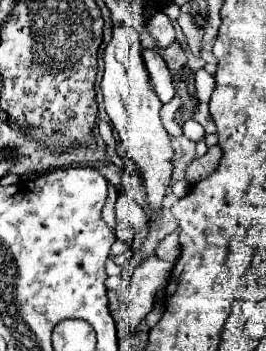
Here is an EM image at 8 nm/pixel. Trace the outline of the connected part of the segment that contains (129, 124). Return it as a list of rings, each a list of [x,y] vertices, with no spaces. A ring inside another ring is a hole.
[[[113,27],[113,41],[107,45],[103,61],[105,75],[101,81],[101,89],[105,95],[105,111],[117,129],[121,147],[139,171],[149,209],[153,211],[153,215],[159,215],[163,209],[165,191],[171,181],[175,151],[171,147],[169,133],[165,131],[159,117],[159,109],[163,103],[157,99],[157,95],[153,95],[149,75],[143,67],[137,31],[129,27]]]

